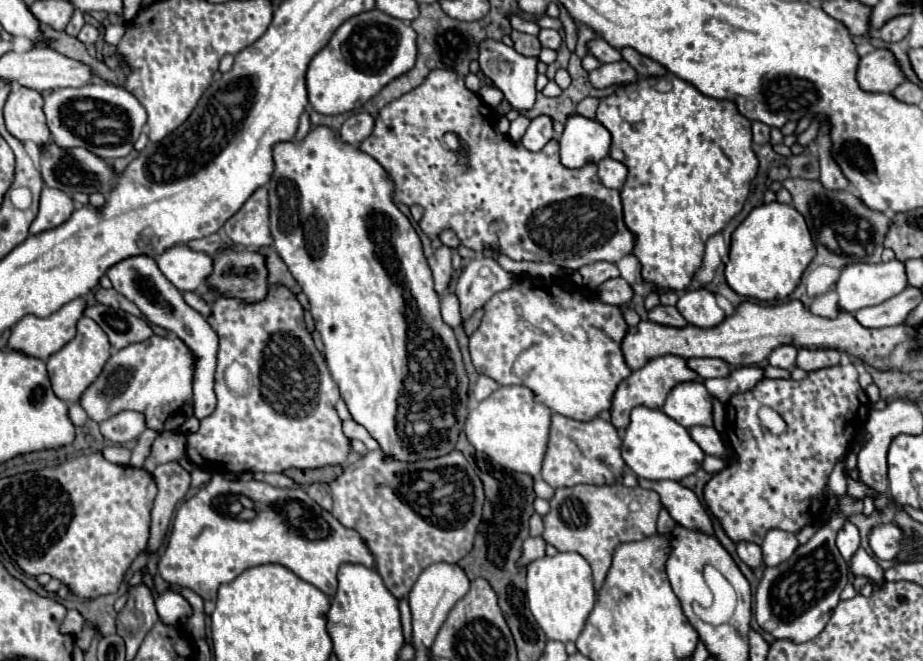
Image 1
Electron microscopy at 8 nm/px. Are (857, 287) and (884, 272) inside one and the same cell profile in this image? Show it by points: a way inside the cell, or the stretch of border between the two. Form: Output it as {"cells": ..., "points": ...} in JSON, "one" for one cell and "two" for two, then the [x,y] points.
{"cells":"one","points":[[864,280]]}

